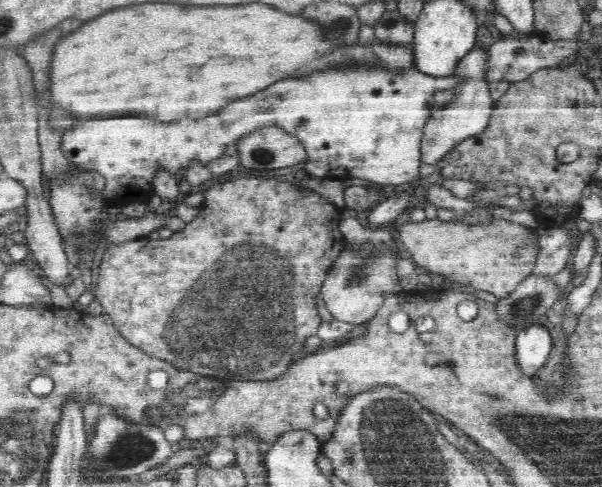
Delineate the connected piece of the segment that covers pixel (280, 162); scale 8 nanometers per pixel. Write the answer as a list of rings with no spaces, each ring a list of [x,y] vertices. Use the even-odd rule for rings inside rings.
[[[272,125],[256,129],[236,141],[240,163],[248,169],[282,169],[307,161],[302,142],[291,133]]]

